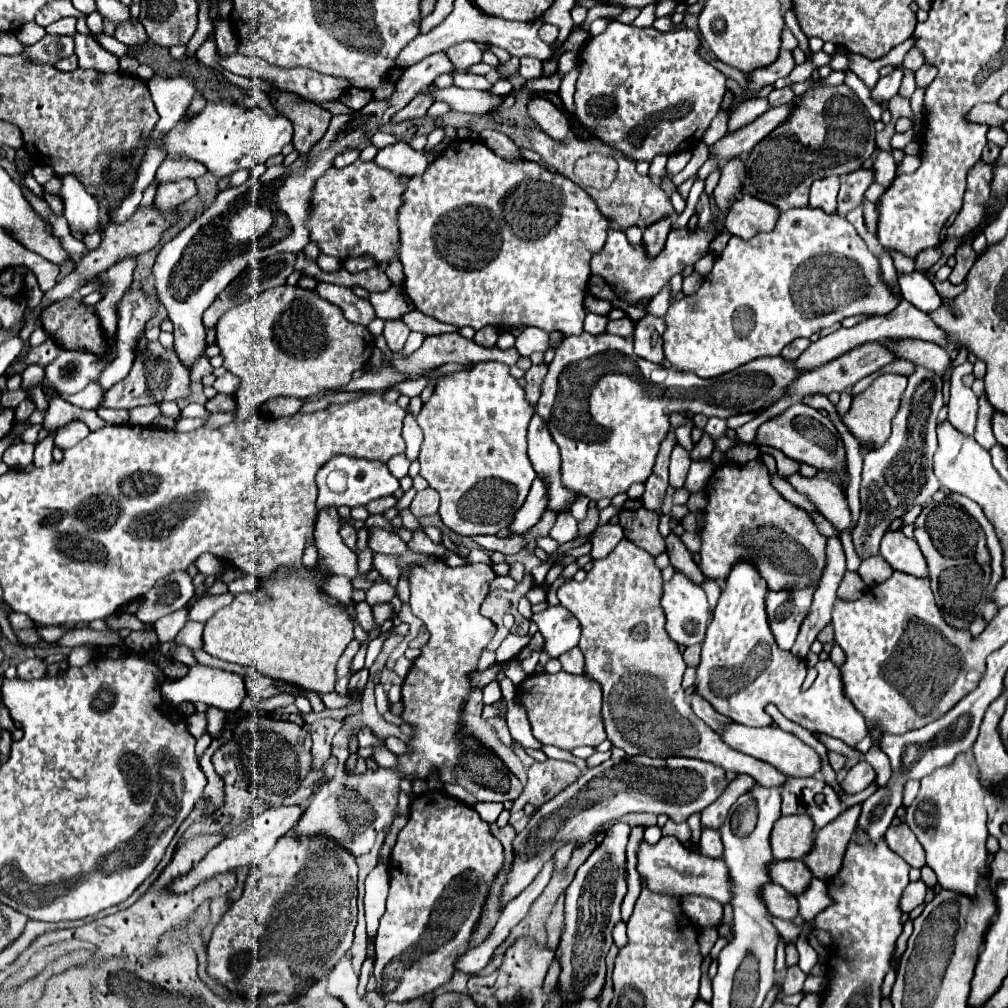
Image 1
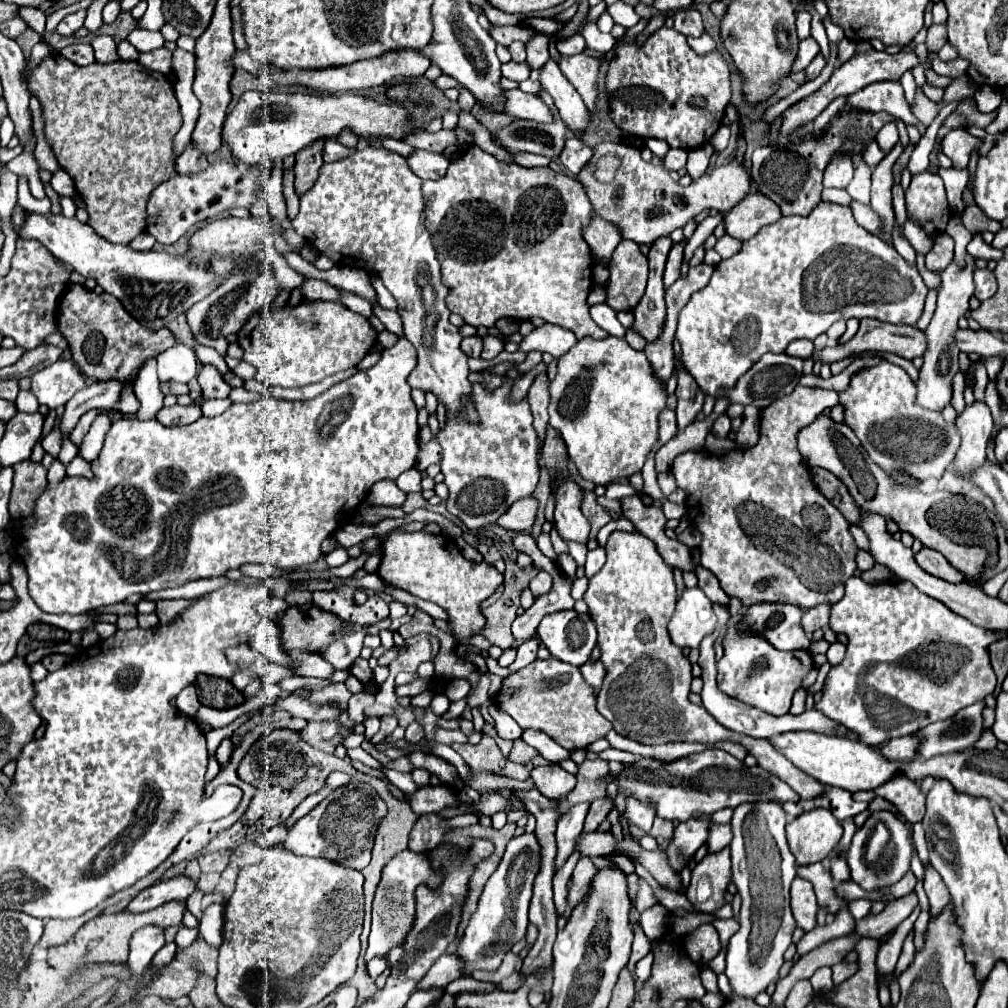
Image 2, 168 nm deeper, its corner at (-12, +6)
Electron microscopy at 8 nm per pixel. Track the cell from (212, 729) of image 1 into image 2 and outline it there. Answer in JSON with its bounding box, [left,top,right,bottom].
[217,738,233,766]

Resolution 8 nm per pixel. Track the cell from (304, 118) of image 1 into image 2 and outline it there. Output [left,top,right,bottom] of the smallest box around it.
[295,138,325,196]

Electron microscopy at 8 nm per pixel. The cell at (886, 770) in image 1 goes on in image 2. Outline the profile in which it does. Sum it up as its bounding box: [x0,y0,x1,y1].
[875,772,925,824]

